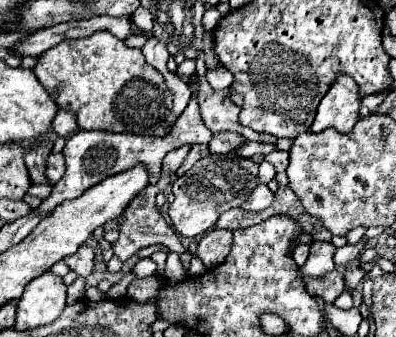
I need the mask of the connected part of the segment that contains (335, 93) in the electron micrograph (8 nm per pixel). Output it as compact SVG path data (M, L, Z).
M339 73L335 83L329 87L329 91L319 103L311 131L319 133L323 129L335 127L341 133L347 133L359 119L359 107L361 107L359 85L347 73Z

